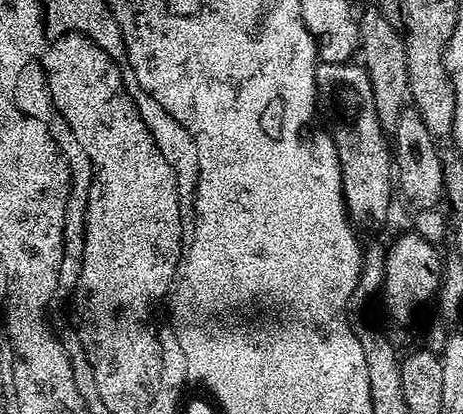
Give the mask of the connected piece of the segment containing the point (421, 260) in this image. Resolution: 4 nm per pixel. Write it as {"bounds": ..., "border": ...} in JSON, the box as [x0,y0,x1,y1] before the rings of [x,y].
{"bounds":[381,230,445,325],"border":[[[407,230],[404,236],[399,236],[395,241],[390,242],[386,249],[387,261],[385,262],[384,282],[381,291],[381,302],[387,307],[387,316],[396,320],[398,323],[406,325],[411,322],[415,316],[415,311],[426,302],[427,299],[434,297],[438,293],[443,283],[443,272],[445,269],[445,260],[441,255],[440,249],[434,244],[425,242],[425,238],[421,238],[413,230]]]}

